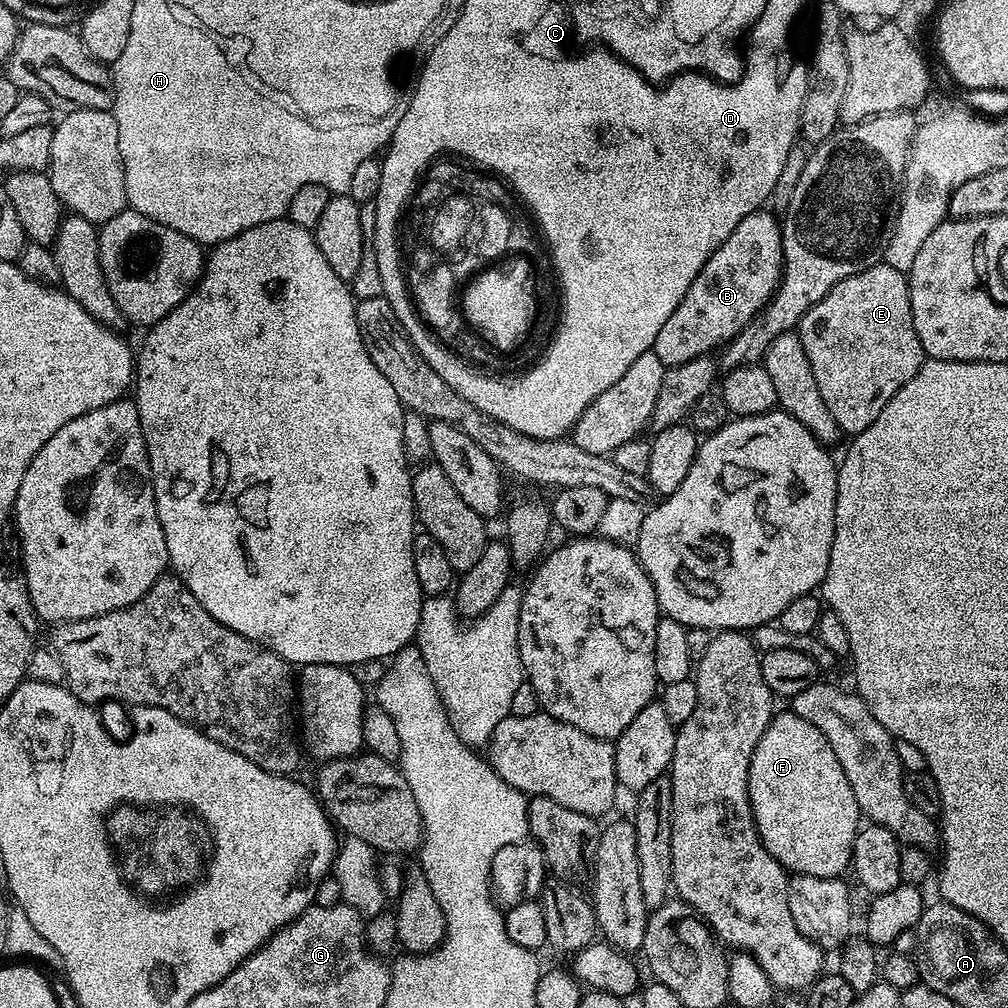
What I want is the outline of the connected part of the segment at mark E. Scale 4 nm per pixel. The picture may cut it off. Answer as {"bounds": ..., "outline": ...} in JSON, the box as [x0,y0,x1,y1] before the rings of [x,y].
{"bounds":[798,262,926,434],"outline":[[[883,262],[870,266],[858,274],[850,274],[850,278],[842,278],[842,282],[838,282],[838,286],[834,286],[828,291],[826,298],[822,298],[822,302],[806,310],[798,331],[802,338],[802,350],[806,350],[806,358],[810,358],[810,370],[814,370],[814,382],[818,382],[818,390],[822,393],[826,407],[830,409],[830,414],[834,414],[834,422],[838,422],[841,433],[844,434],[855,434],[870,427],[878,418],[878,414],[882,414],[882,406],[886,406],[886,402],[890,402],[890,398],[894,398],[894,394],[898,394],[898,390],[902,390],[902,386],[906,386],[906,382],[910,382],[914,374],[918,374],[920,365],[926,359],[922,342],[918,342],[918,334],[914,334],[914,318],[910,310],[907,275]]]}

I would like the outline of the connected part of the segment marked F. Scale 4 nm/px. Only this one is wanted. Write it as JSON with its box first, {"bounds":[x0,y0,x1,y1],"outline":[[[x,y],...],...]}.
{"bounds":[748,710,862,878],"outline":[[[790,710],[777,711],[762,738],[758,738],[758,746],[754,746],[748,793],[758,834],[766,850],[770,850],[785,870],[797,876],[814,878],[843,877],[844,871],[849,871],[854,838],[862,827],[860,807],[858,798],[854,798],[854,790],[850,790],[850,778],[846,778],[842,762],[838,762],[838,754],[834,754],[830,742],[818,726],[810,726],[806,718],[800,718]]]}

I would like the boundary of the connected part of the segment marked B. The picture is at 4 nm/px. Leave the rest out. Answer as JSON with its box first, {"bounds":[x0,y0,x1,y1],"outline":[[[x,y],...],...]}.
{"bounds":[652,210,783,368],"outline":[[[768,210],[746,214],[746,218],[738,222],[734,234],[710,254],[698,278],[690,282],[686,298],[678,302],[678,310],[674,310],[674,314],[666,318],[662,330],[658,330],[652,351],[662,358],[665,368],[715,353],[771,302],[783,268],[781,221],[777,217],[775,220]]]}

